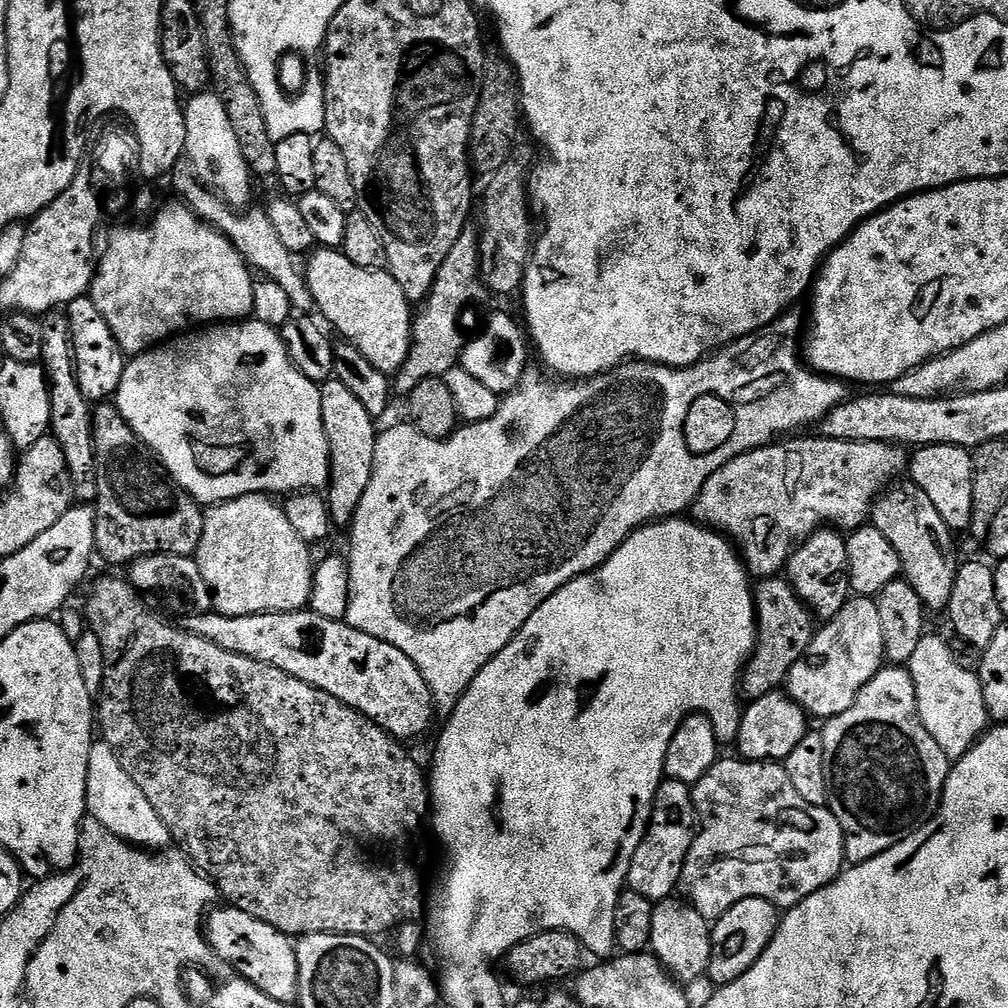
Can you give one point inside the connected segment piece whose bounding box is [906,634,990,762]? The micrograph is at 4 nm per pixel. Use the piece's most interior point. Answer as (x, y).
(950, 703)

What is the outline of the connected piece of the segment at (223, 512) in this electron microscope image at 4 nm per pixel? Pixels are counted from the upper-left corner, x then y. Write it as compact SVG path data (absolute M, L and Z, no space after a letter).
M249 494L239 496L233 500L223 500L221 504L211 505L205 511L204 525L202 526L202 542L198 546L194 557L197 566L200 567L200 576L204 583L208 585L210 600L213 600L215 611L221 612L223 616L249 616L250 614L262 614L263 612L299 612L309 607L312 599L312 573L314 571L314 559L312 560L313 549L302 538L298 538L298 533L294 526L290 526L286 518L283 507L279 503L275 504L275 499L264 494Z

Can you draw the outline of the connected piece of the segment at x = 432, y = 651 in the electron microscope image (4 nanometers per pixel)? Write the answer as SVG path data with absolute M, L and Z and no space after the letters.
M796 310L781 312L780 316L770 322L764 328L759 328L757 332L752 332L748 336L738 338L733 344L725 344L722 348L717 348L707 358L698 364L692 365L690 368L671 368L665 364L651 364L648 360L631 359L623 364L619 364L607 374L599 376L589 376L587 378L576 378L571 382L556 382L560 384L552 384L549 388L527 388L521 386L515 392L505 395L500 401L500 408L494 415L485 420L480 420L476 424L464 424L457 427L456 431L448 437L447 440L435 440L426 434L422 434L411 423L396 424L393 428L388 428L379 433L376 437L376 449L374 450L374 470L370 478L370 486L366 486L366 494L362 498L362 502L358 506L358 510L352 513L352 522L350 531L352 531L352 549L346 552L348 562L348 581L350 582L350 590L348 591L348 615L346 623L352 628L362 630L362 634L370 634L374 638L382 638L382 642L390 642L390 646L398 646L398 650L402 650L402 654L406 654L406 658L410 658L410 662L414 662L414 666L418 666L418 670L422 670L422 678L426 678L426 686L430 686L430 694L432 695L432 703L437 713L441 712L441 717L447 718L452 715L456 704L462 698L462 694L470 686L470 682L474 682L474 678L486 665L493 660L498 653L516 637L516 632L526 622L526 618L530 618L530 614L534 614L534 610L538 610L538 606L542 606L542 602L546 602L546 598L550 598L562 586L566 586L574 578L578 578L587 572L593 572L596 568L602 567L607 560L614 554L614 550L618 550L618 546L622 542L626 542L628 535L638 528L644 527L646 524L653 523L657 520L665 518L676 518L681 514L687 513L692 507L692 503L698 498L698 494L702 490L702 486L706 486L706 482L710 478L710 474L714 474L718 470L722 470L722 466L726 466L726 462L730 462L734 458L738 458L747 452L753 452L755 448L763 448L775 441L777 438L787 437L795 428L800 428L803 424L819 425L820 421L828 415L830 410L834 410L843 400L849 399L850 392L847 392L845 385L841 381L823 375L808 367L807 363L796 353L796 343L801 343L802 333L806 328L806 320L796 313Z

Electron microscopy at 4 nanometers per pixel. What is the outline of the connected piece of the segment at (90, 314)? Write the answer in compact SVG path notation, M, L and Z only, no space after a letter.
M91 295L74 298L74 302L66 305L66 315L72 335L72 352L76 355L76 377L82 394L89 402L108 402L118 390L118 382L122 382L126 353L118 346L114 338L114 330L106 326L106 318L94 306Z

